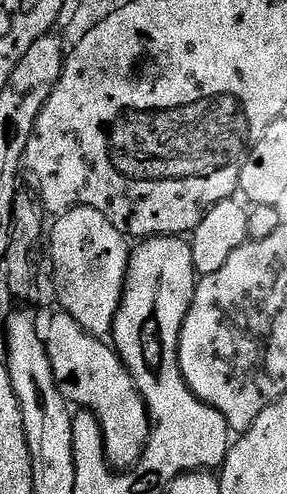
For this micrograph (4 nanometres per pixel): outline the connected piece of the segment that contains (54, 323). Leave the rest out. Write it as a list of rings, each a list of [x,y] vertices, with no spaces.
[[[53,312],[49,315],[49,323],[43,326],[43,337],[59,392],[66,403],[84,408],[96,418],[105,445],[105,461],[110,467],[124,472],[136,466],[149,439],[151,423],[135,380],[108,341],[87,334],[70,314]]]

